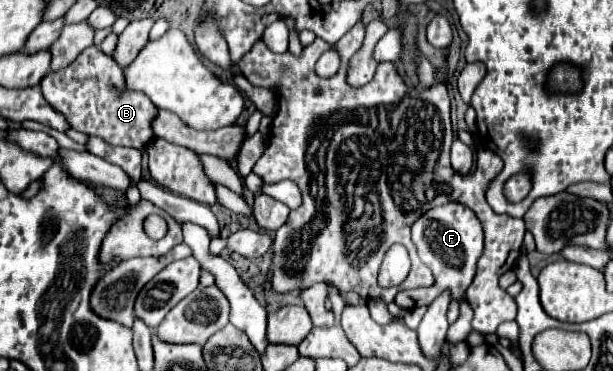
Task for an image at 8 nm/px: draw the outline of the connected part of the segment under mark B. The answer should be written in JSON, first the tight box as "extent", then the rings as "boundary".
{"extent":[41,47,157,149],"boundary":[[[97,47],[85,49],[69,67],[45,75],[41,79],[41,93],[55,111],[65,115],[75,131],[97,135],[111,145],[135,149],[145,147],[153,139],[151,119],[157,115],[157,107],[153,107],[147,95],[125,91],[121,67]]]}

